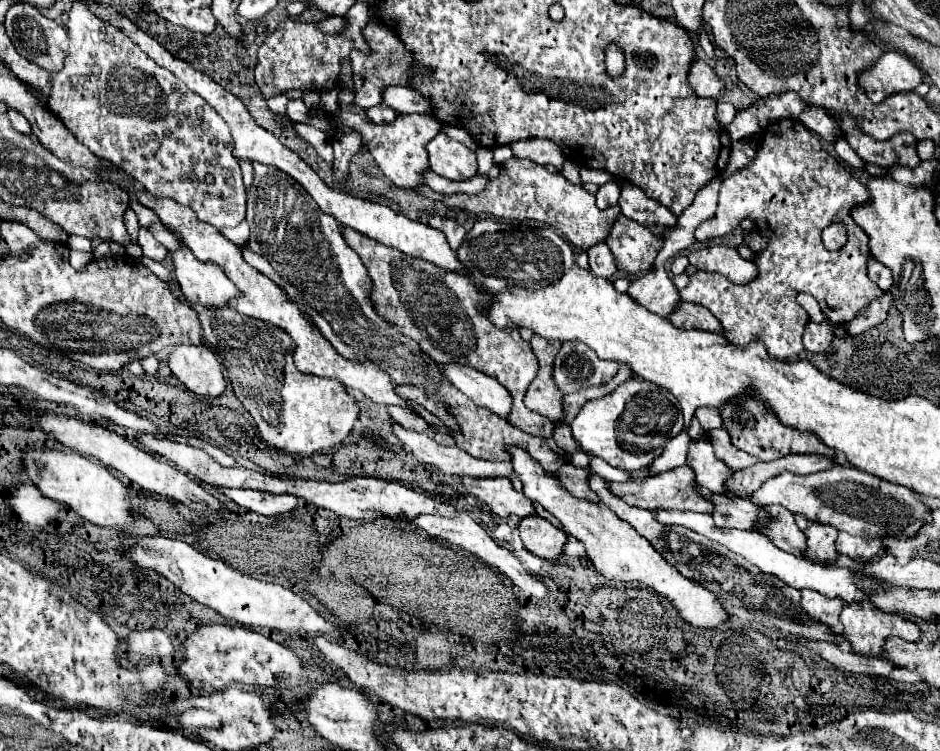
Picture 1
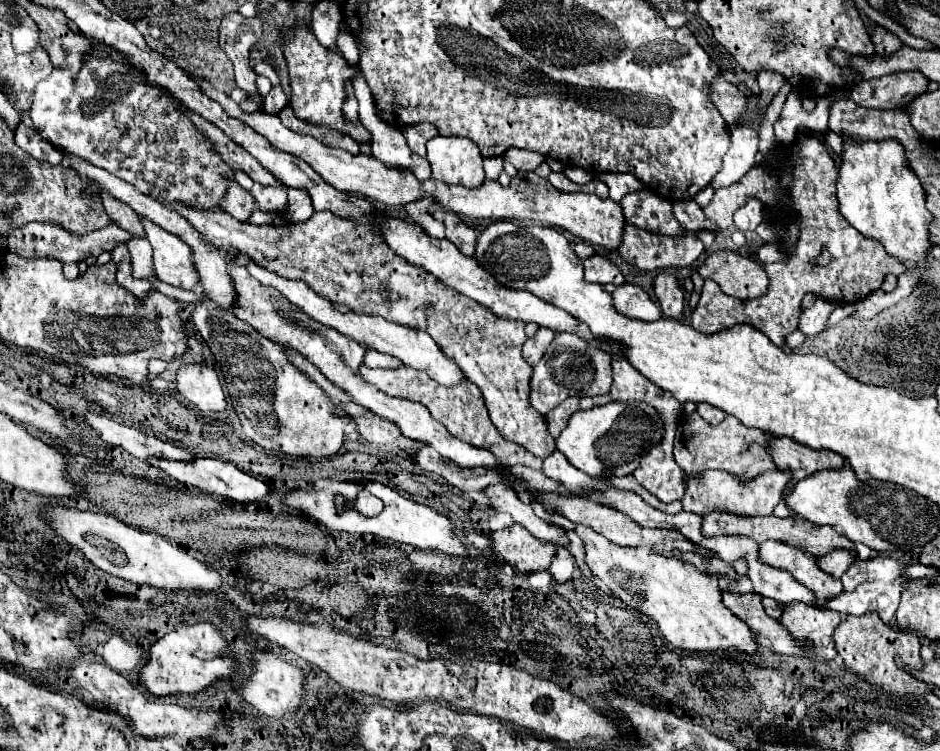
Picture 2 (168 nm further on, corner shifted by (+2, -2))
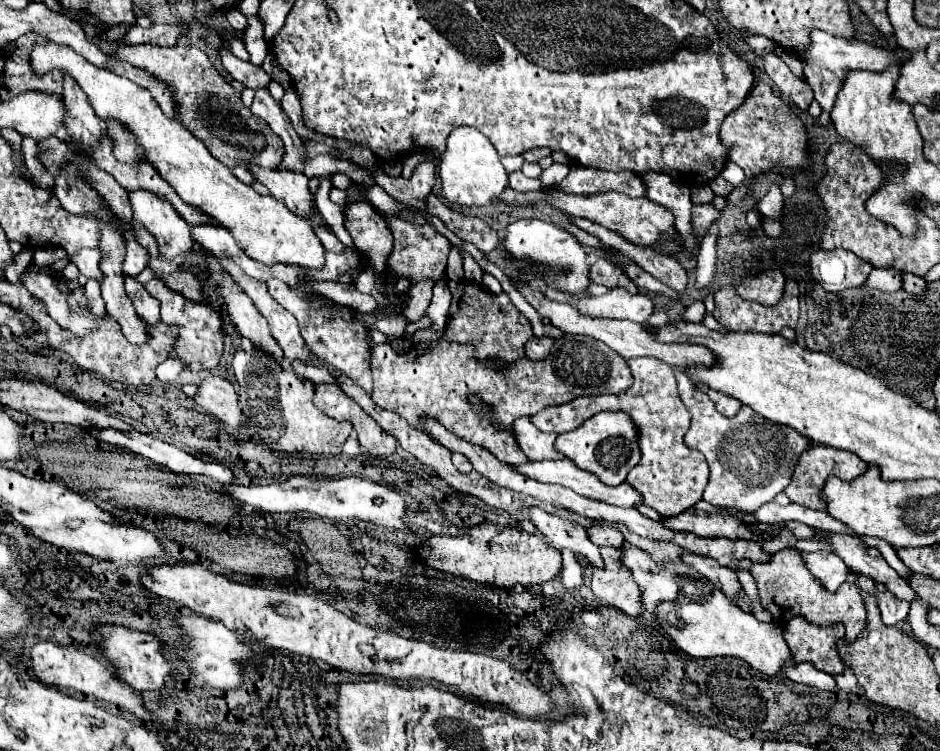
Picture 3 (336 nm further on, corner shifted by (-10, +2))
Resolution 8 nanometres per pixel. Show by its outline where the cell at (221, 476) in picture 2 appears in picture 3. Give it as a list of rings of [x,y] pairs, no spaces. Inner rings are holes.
[[[107,429],[107,431],[103,431],[103,433],[97,433],[97,431],[91,431],[91,433],[93,433],[97,439],[105,441],[105,443],[111,443],[111,445],[129,449],[129,451],[133,451],[133,453],[137,453],[137,455],[143,455],[143,457],[147,457],[147,459],[151,459],[151,461],[155,461],[155,463],[171,469],[173,473],[181,473],[181,475],[205,475],[205,477],[215,479],[215,481],[221,483],[221,485],[231,485],[233,479],[235,479],[233,471],[231,471],[227,465],[223,465],[223,463],[219,463],[219,461],[211,461],[211,459],[203,459],[203,457],[197,457],[197,455],[191,455],[191,453],[179,449],[179,447],[173,447],[173,445],[169,445],[169,443],[165,443],[165,441],[159,441],[159,439],[155,439],[153,435],[143,435],[143,433],[135,431],[135,429],[131,429],[131,431]]]

